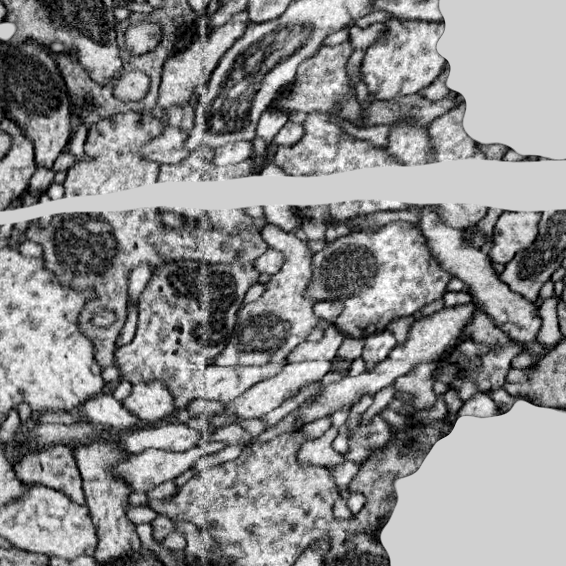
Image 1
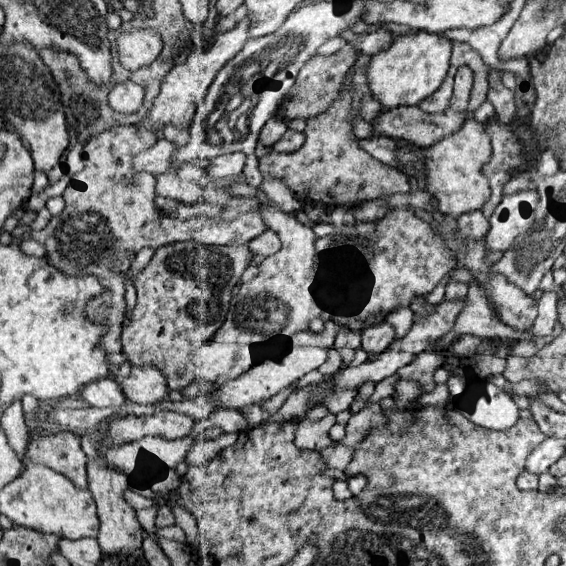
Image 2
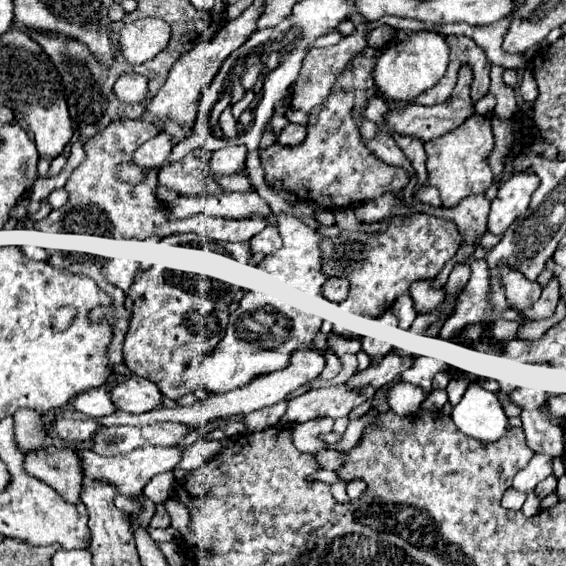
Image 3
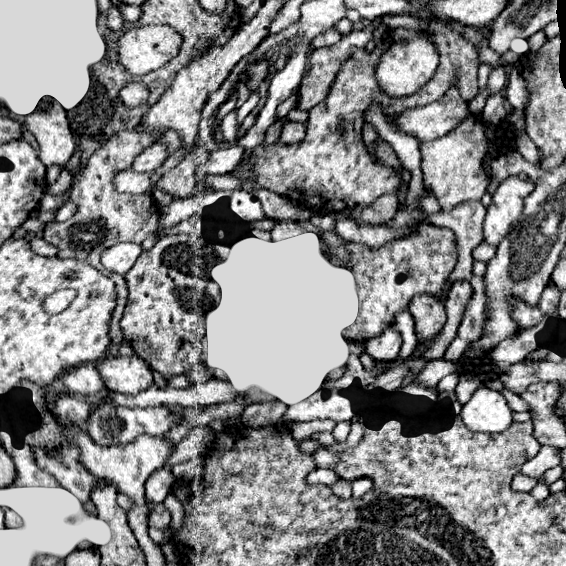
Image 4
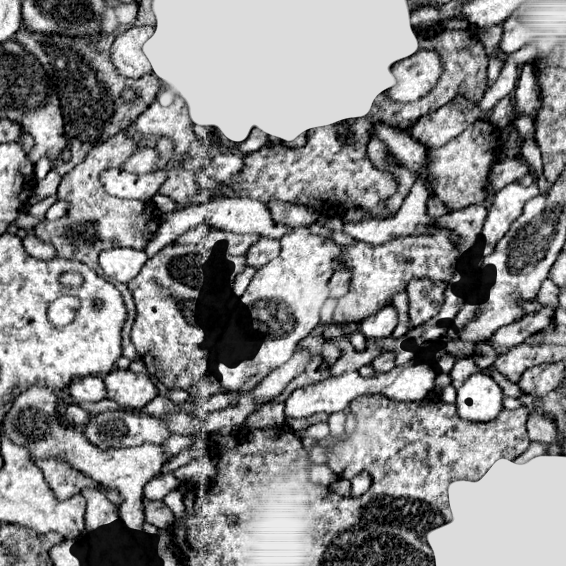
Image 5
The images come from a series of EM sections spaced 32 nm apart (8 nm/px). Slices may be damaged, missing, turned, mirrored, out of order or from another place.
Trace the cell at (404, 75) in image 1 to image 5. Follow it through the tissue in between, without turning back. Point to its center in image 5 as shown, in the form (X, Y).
(413, 77)

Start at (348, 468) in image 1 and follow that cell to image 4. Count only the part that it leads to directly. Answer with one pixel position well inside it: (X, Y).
(326, 459)

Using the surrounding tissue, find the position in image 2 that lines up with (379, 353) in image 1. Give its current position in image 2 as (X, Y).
(378, 346)

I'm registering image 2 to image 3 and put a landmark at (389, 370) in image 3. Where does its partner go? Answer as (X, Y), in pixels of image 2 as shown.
(389, 364)

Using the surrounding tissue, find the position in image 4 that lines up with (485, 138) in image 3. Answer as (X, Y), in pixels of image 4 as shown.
(477, 141)

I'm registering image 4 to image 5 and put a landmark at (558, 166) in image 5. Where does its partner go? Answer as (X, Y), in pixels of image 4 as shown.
(554, 161)

